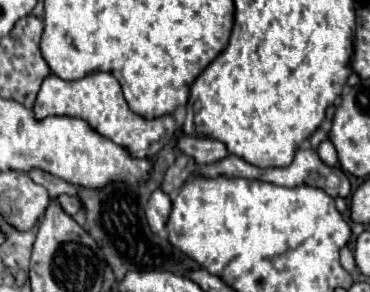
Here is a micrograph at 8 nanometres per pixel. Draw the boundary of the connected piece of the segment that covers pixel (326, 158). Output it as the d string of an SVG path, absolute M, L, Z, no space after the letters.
M322 141L320 147L318 147L318 153L320 153L320 159L326 165L330 165L330 167L336 165L336 149L334 149L334 145L330 141Z

